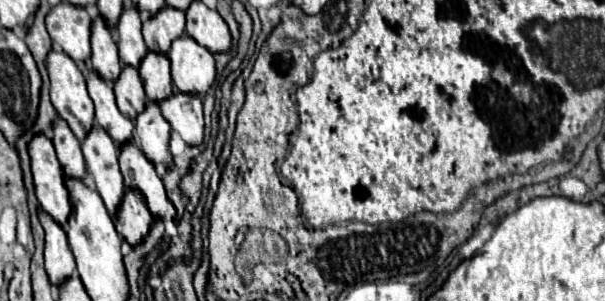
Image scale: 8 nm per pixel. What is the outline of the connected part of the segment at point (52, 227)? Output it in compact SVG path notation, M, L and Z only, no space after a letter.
M39 207L39 221L45 229L45 271L53 285L59 285L63 279L75 273L75 257L71 253L67 235L63 227L53 221L49 213Z

